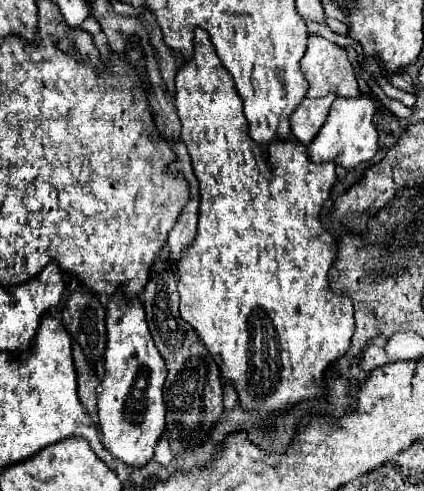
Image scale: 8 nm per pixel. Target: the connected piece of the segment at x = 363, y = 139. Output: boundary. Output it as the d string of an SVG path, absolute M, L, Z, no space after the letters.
M360 94L358 98L336 98L328 120L316 134L316 138L308 144L308 158L314 164L334 162L344 170L354 170L358 164L372 160L378 152L378 132L372 124L376 114L376 102L368 94Z

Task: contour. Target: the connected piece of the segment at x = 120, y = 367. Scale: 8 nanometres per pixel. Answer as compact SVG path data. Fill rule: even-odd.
M118 292L114 300L108 302L106 328L106 372L102 378L102 392L98 394L102 446L126 466L142 468L152 460L154 448L166 428L166 406L162 400L166 366L150 336L142 304L136 298L128 300Z

